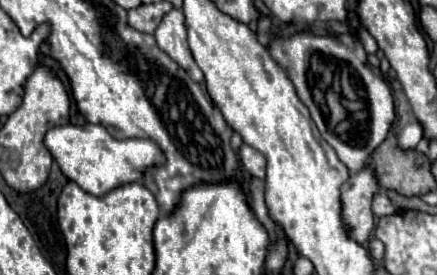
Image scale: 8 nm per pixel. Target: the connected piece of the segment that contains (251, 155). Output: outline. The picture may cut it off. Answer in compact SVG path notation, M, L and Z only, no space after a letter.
M242 145L240 147L240 157L242 157L242 163L244 167L258 179L264 179L266 177L266 157L256 151L254 147L250 145Z

